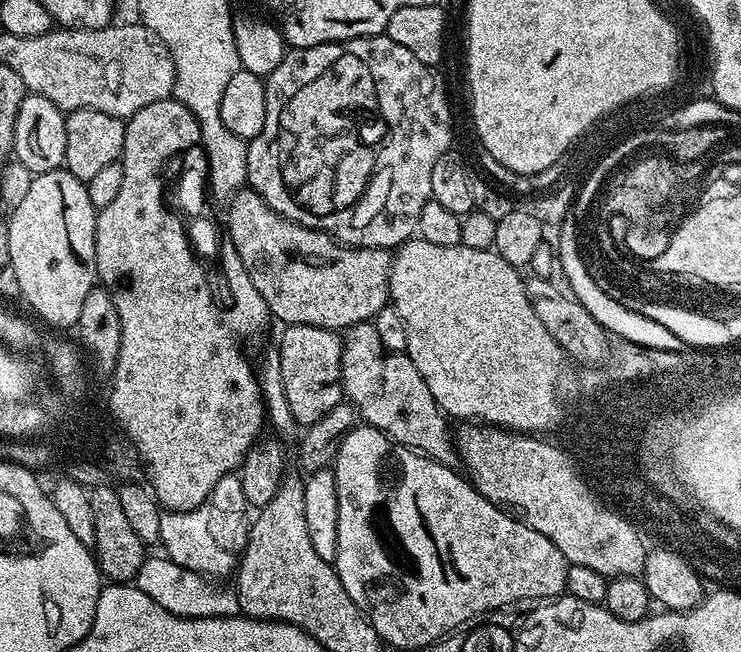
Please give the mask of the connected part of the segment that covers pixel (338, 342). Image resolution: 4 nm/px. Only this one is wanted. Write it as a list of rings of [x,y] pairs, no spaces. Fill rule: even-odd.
[[[289,324],[283,329],[278,347],[282,358],[282,387],[286,389],[286,402],[290,402],[290,414],[297,424],[309,426],[326,417],[342,402],[342,385],[340,383],[340,363],[344,341],[339,331],[319,328],[313,324]]]

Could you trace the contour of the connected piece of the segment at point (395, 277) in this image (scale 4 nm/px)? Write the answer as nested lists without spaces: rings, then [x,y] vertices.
[[[419,238],[404,241],[394,252],[394,263],[390,270],[388,294],[391,307],[398,310],[402,322],[406,326],[406,355],[414,366],[418,366],[418,374],[430,386],[430,394],[434,394],[434,402],[445,416],[456,422],[479,422],[484,426],[506,428],[509,432],[525,434],[548,434],[552,420],[558,418],[558,405],[552,400],[552,380],[556,380],[556,372],[560,372],[560,352],[556,352],[556,344],[548,340],[548,332],[540,328],[540,320],[533,315],[534,306],[528,297],[525,281],[520,281],[521,273],[506,258],[499,256],[494,250],[468,249],[461,243],[454,246],[434,246],[434,242],[426,242]]]

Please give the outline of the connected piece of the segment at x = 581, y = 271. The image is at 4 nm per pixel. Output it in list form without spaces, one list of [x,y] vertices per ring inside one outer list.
[[[561,234],[558,245],[558,263],[560,264],[566,280],[569,282],[569,290],[574,292],[578,302],[586,306],[586,311],[594,317],[594,322],[606,324],[609,328],[615,329],[615,333],[627,341],[636,342],[646,346],[650,350],[675,350],[683,349],[686,345],[679,340],[678,334],[668,330],[666,326],[654,321],[652,318],[644,317],[632,309],[616,296],[612,297],[606,289],[600,288],[598,281],[592,277],[589,262],[582,262],[576,253],[577,244],[574,244],[572,237],[568,234]]]

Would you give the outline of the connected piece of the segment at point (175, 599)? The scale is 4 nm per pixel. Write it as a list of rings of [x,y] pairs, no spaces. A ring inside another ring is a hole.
[[[164,556],[147,557],[139,568],[134,583],[136,588],[149,595],[158,606],[162,606],[168,613],[178,614],[179,617],[222,617],[241,613],[235,591],[212,586],[213,583],[207,577],[198,575],[196,571],[186,570]]]

